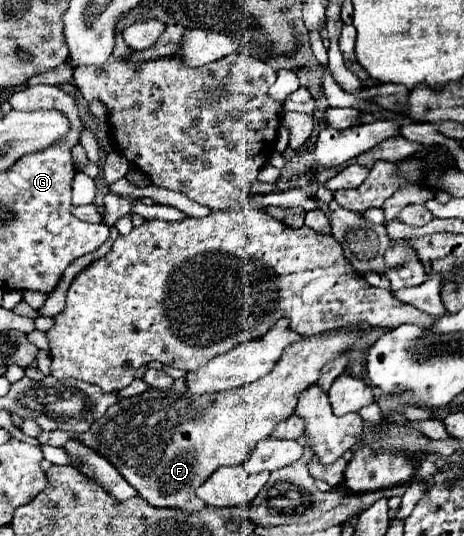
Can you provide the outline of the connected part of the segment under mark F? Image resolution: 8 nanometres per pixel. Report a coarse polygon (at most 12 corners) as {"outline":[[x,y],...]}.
{"outline":[[360,328],[284,348],[226,392],[150,388],[78,440],[148,504],[188,512],[216,468],[242,464],[294,414]]}

